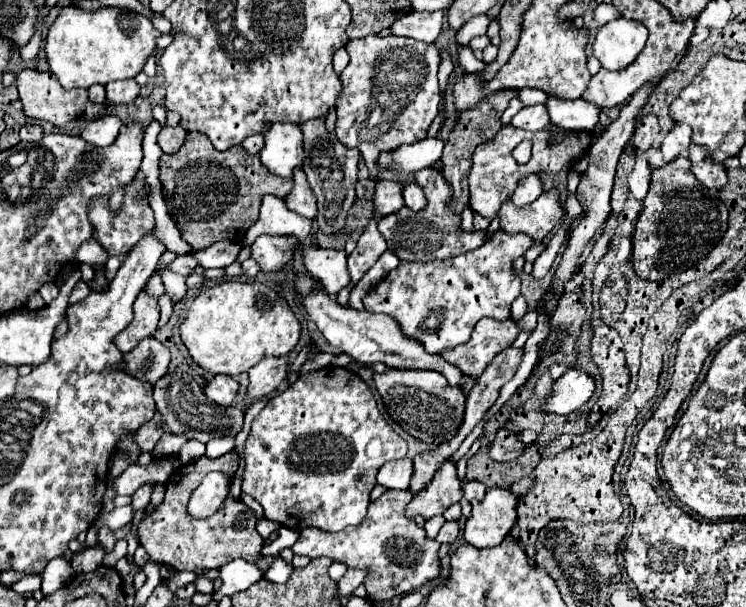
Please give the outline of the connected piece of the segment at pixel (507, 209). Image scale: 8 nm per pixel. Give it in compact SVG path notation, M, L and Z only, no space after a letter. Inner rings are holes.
M558 191L542 193L534 203L530 203L528 207L522 207L522 209L516 209L508 201L498 211L502 231L526 233L536 243L540 243L558 225L562 215L564 215L564 211L558 205Z

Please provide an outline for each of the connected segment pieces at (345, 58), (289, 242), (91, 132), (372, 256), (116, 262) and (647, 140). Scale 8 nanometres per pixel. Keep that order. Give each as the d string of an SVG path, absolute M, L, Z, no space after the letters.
M345 48L338 49L333 55L333 68L339 75L349 63L349 55Z
M260 235L250 247L250 257L260 265L262 271L278 271L294 255L294 245L296 237Z
M114 115L100 116L98 119L88 123L86 129L80 133L80 137L86 143L98 145L98 147L108 147L116 139L121 126L122 122Z
M372 219L370 225L360 235L356 249L348 257L348 271L350 271L350 277L352 277L352 285L356 285L362 279L362 275L378 261L378 257L384 251L386 251L386 241L378 233L376 221Z
M122 253L122 255L116 255L116 257L110 257L110 259L108 259L108 263L106 263L106 267L104 267L104 273L106 273L106 285L114 279L116 271L118 271L118 267L122 265L122 261L126 259L126 255L128 255L128 253Z
M646 115L642 117L642 123L640 127L634 131L632 139L634 139L634 149L636 151L646 151L652 147L652 141L654 137L658 135L660 127L658 127L658 119L654 115Z

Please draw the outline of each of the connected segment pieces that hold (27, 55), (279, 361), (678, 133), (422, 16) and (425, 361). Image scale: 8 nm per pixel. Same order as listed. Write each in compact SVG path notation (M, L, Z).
M40 29L36 31L36 35L20 49L20 53L22 53L22 59L24 61L28 61L28 59L32 59L32 57L36 57L38 55L38 49L40 49L40 45L42 45L42 33L40 33Z
M270 357L270 359L262 359L260 363L256 363L248 371L250 373L250 385L246 389L246 399L244 399L246 411L256 399L266 397L278 389L278 385L286 377L286 367L288 367L286 357Z
M676 125L668 135L664 135L660 151L664 155L664 161L670 161L678 155L686 155L688 153L688 145L690 145L690 127L688 125Z
M412 11L412 13L396 19L392 23L390 31L394 35L404 35L404 37L412 37L416 41L434 43L442 29L442 17L444 17L444 11L422 11L422 13Z
M296 273L294 289L300 295L300 303L302 303L304 311L310 315L310 319L324 333L328 343L332 347L336 347L340 353L352 357L354 361L358 361L358 363L384 363L384 365L394 367L394 369L410 369L410 371L412 369L430 369L430 371L442 373L452 387L458 387L462 383L464 373L456 365L446 363L440 355L428 353L418 339L404 335L402 327L390 315L370 313L366 309L358 311L358 309L352 309L350 305L348 307L340 305L338 297L330 295L324 289L324 285L308 273Z

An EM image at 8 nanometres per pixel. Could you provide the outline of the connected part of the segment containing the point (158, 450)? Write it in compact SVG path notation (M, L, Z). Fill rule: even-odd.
M164 433L162 439L158 441L158 445L154 447L152 455L156 459L164 459L164 457L174 457L178 455L180 447L186 443L186 439L182 439L180 435L170 435L170 433Z

